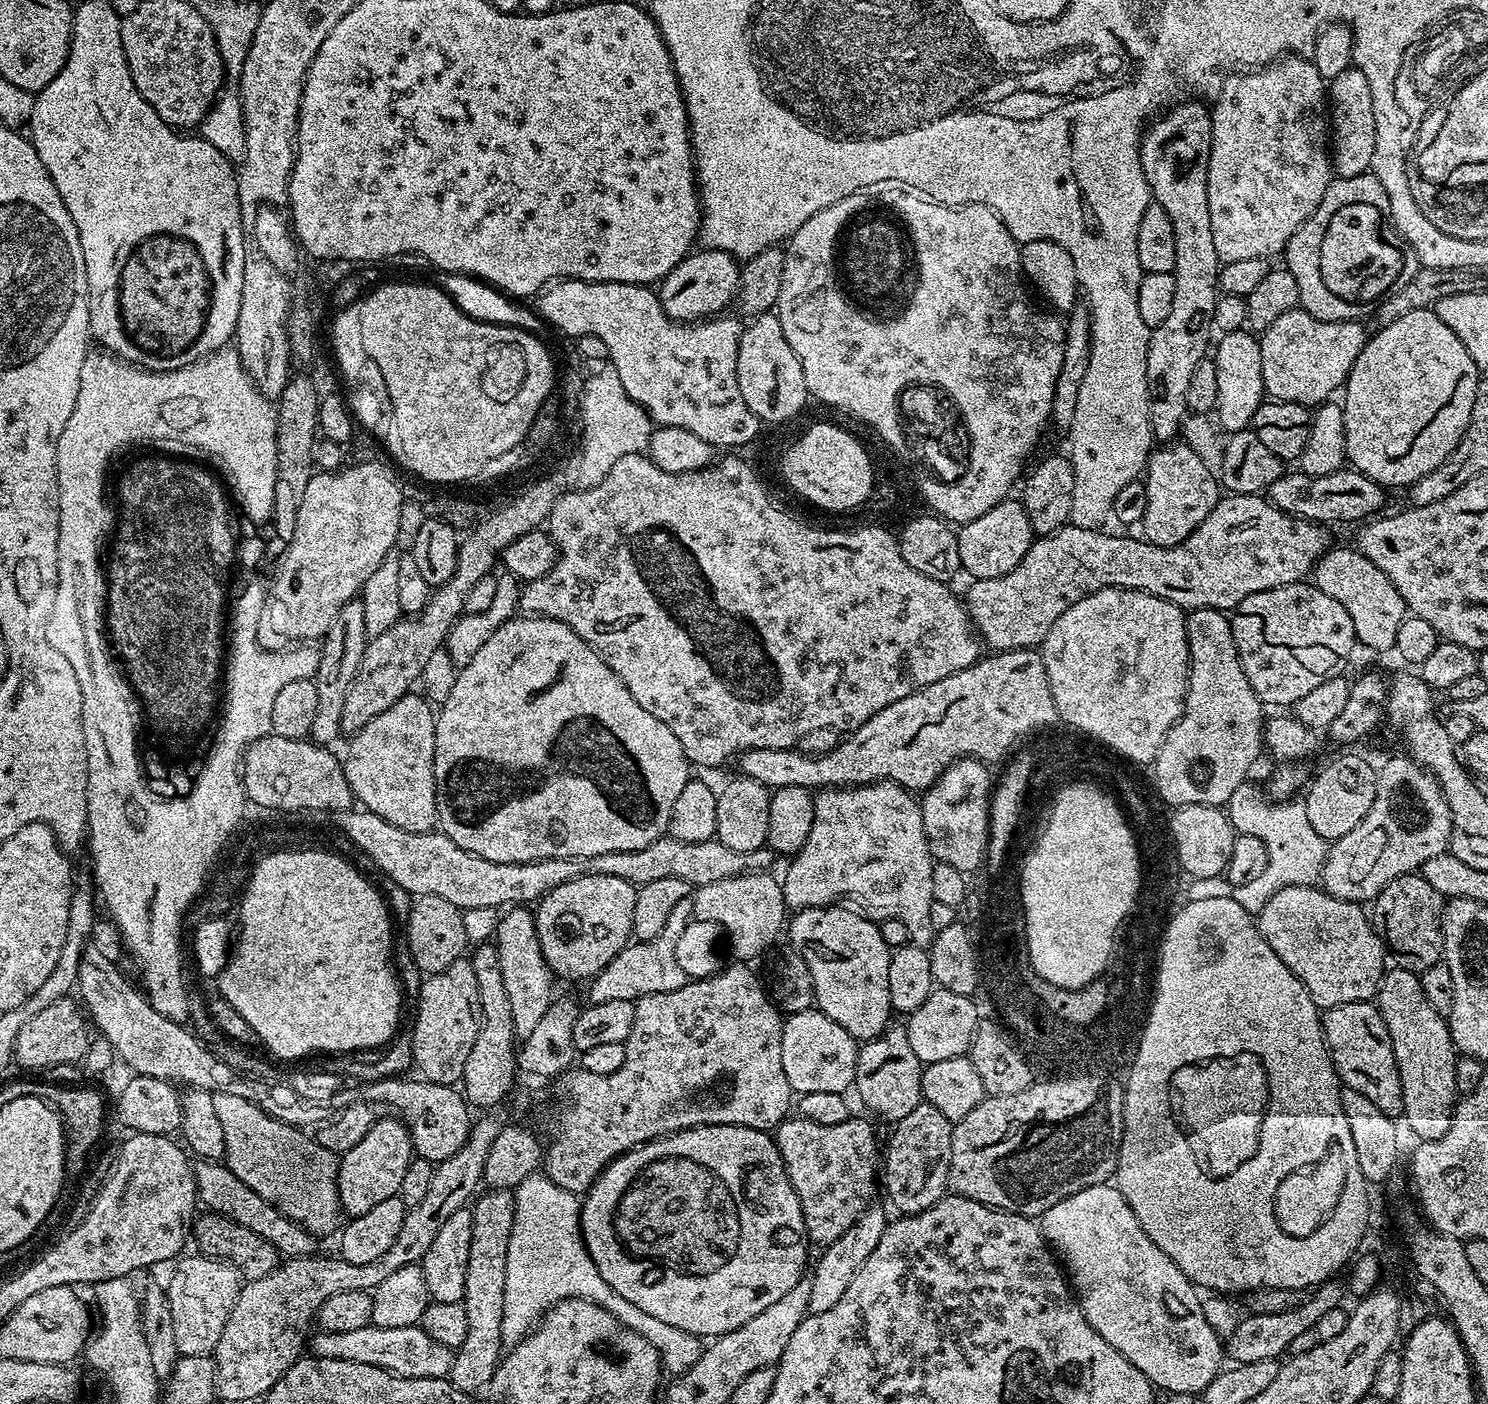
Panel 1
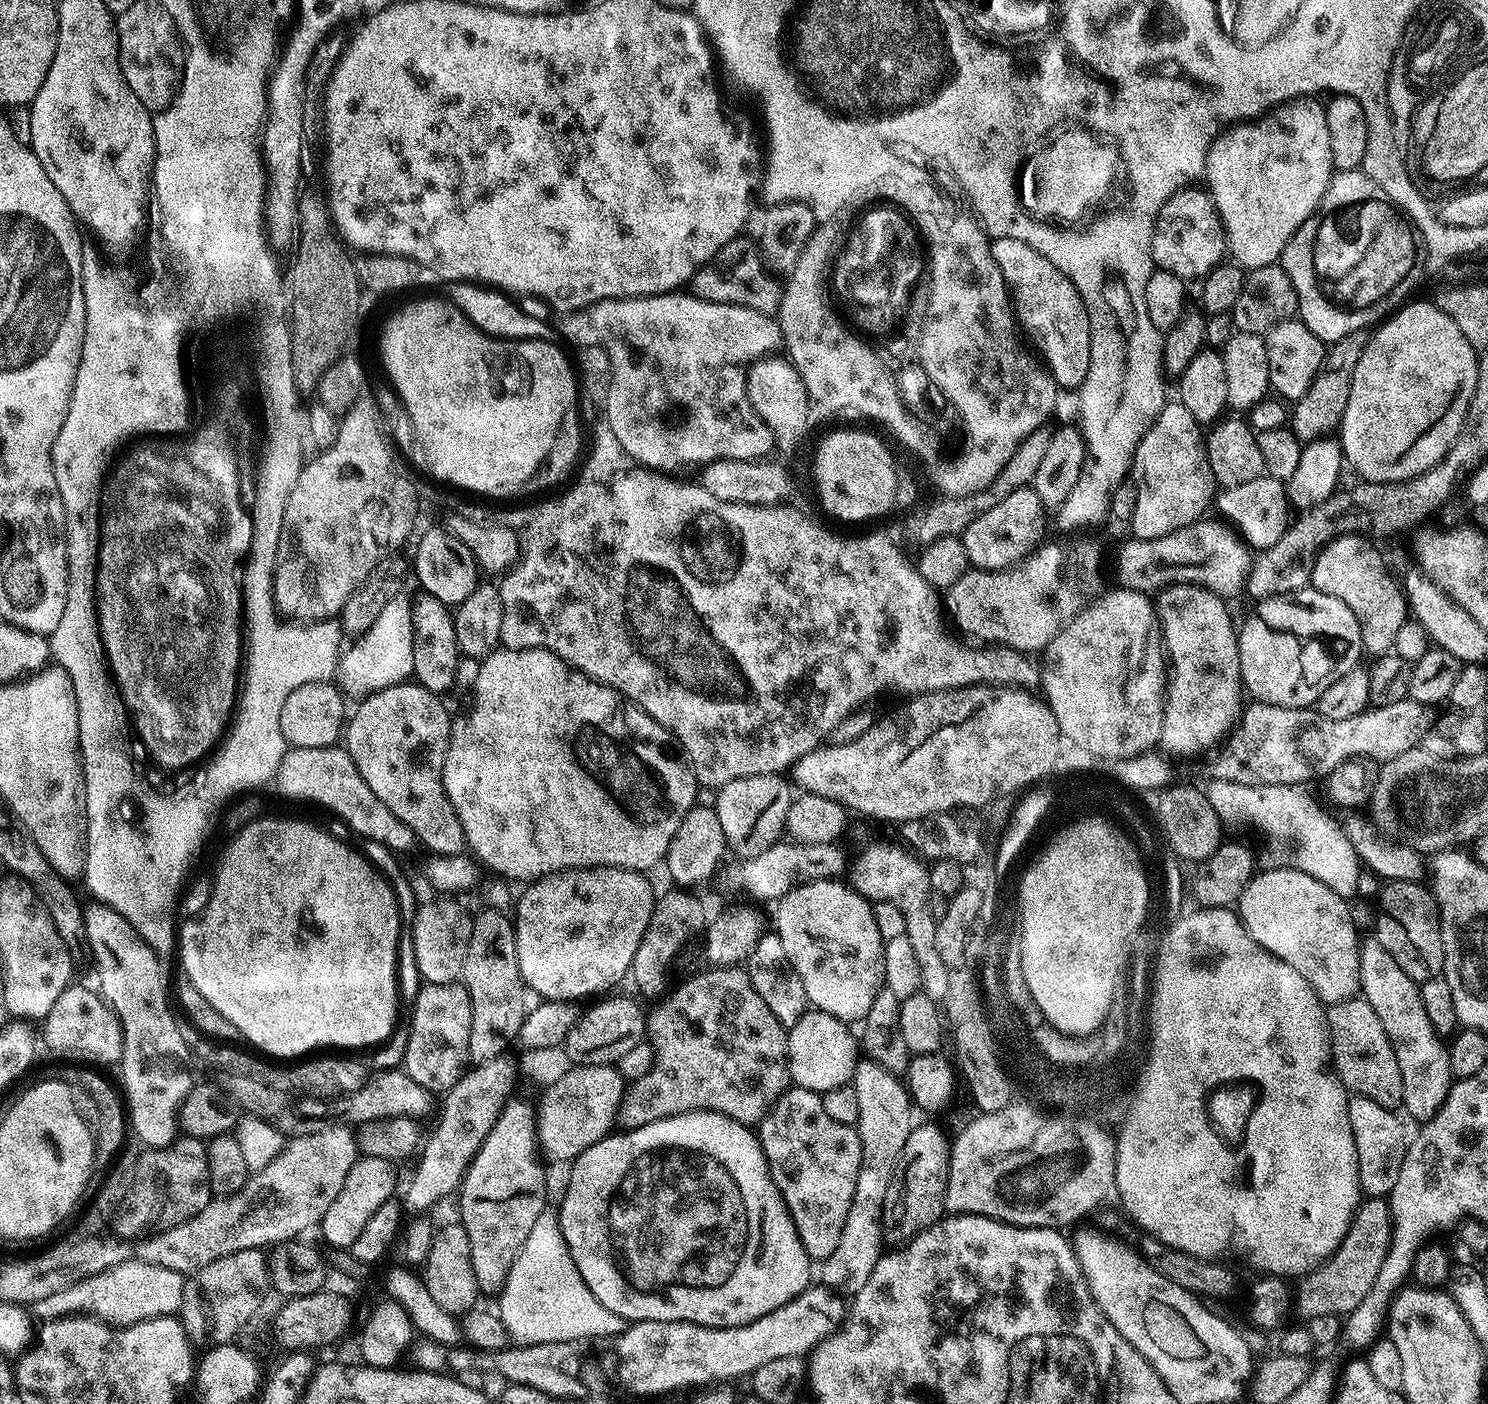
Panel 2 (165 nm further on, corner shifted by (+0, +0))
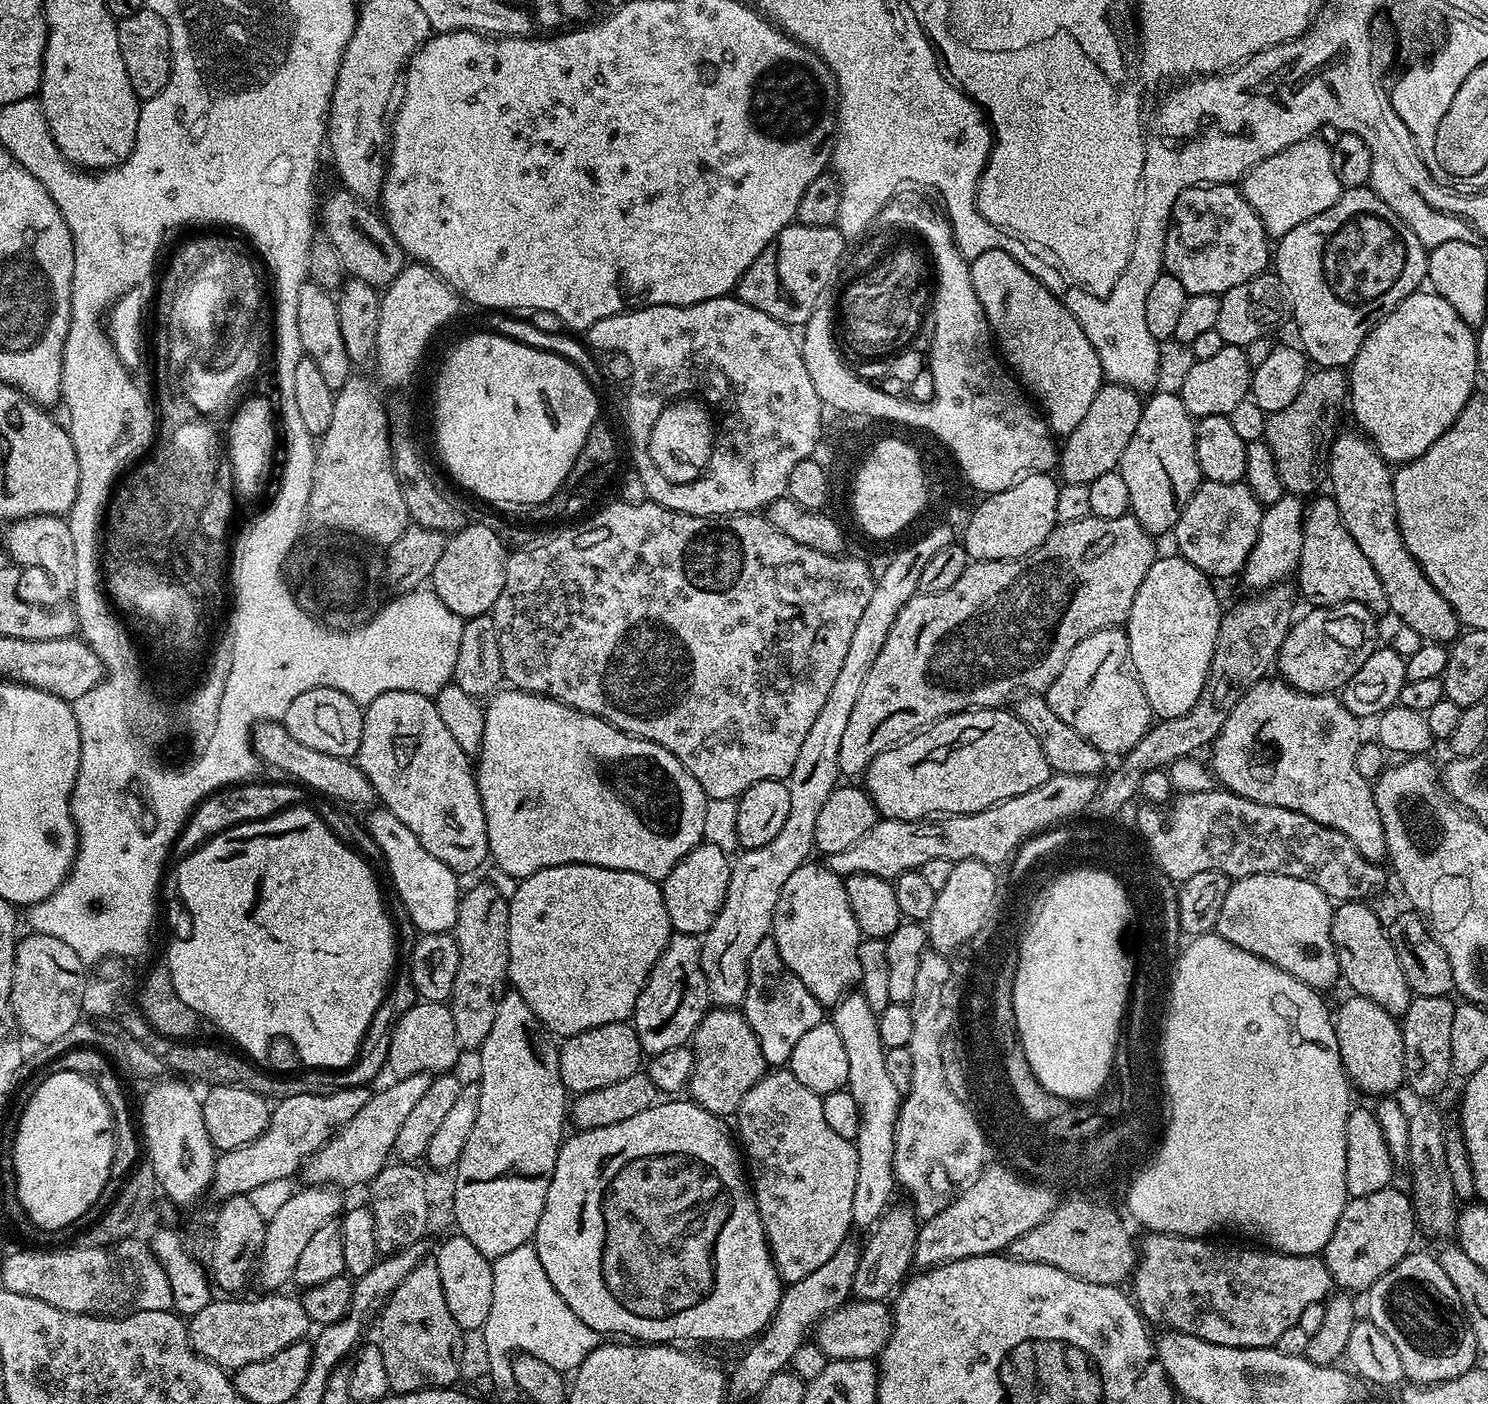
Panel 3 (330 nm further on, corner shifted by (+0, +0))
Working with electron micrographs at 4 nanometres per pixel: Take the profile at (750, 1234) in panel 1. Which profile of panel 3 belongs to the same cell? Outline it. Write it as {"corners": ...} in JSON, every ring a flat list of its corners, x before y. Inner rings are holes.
{"corners":[[668,1098,668,1099,665,1099,665,1100,668,1100,668,1101,666,1101,666,1102,665,1102,665,1104,663,1104,663,1102,657,1102,657,1103,655,1103,655,1104,653,1104,653,1105,652,1105,652,1107,651,1107,651,1108,647,1108,647,1109,646,1109,646,1110,642,1110,642,1114,634,1114,634,1118,626,1118,626,1122,614,1122,614,1126,602,1126,602,1127,601,1127,601,1128,586,1128,586,1129,583,1129,583,1130,580,1130,580,1131,577,1131,577,1132,576,1132,576,1133,575,1133,575,1134,576,1134,576,1135,577,1135,577,1136,572,1136,572,1135,569,1135,569,1136,568,1136,568,1137,567,1137,567,1139,565,1139,565,1141,564,1141,564,1143,563,1143,563,1144,561,1144,561,1145,560,1145,560,1153,559,1153,559,1154,558,1154,558,1158,557,1158,557,1159,556,1159,556,1165,555,1165,555,1166,554,1166,554,1178,550,1178,550,1190,546,1190,546,1206,545,1206,545,1207,544,1207,544,1209,543,1209,543,1210,542,1210,542,1218,538,1218,538,1230,537,1230,537,1231,536,1231,536,1234,535,1234,535,1237,534,1237,534,1243,535,1243,535,1245,536,1245,536,1253,537,1253,537,1254,538,1254,538,1262,542,1262,542,1270,546,1270,546,1278,550,1278,550,1286,554,1286,554,1290,558,1290,558,1294,562,1294,562,1302,566,1302,566,1306,570,1306,570,1310,574,1310,574,1314,578,1314,578,1318,582,1318,582,1322,586,1322,586,1326,590,1326,590,1330,594,1330,594,1331,595,1331,595,1332,599,1332,599,1333,601,1333,601,1334,607,1334,607,1332,617,1332,617,1334,618,1334,618,1335,620,1335,620,1336,617,1336,617,1337,620,1337,620,1338,631,1338,631,1339,632,1339,632,1340,633,1340,633,1341,636,1341,636,1342,647,1342,647,1343,649,1343,649,1344,672,1344,672,1343,673,1343,673,1342,688,1342,688,1341,684,1341,684,1340,744,1340,744,1341,743,1341,743,1342,748,1342,748,1341,751,1341,751,1340,752,1340,752,1339,753,1339,753,1338,755,1338,755,1337,757,1337,757,1336,759,1336,759,1335,760,1335,760,1333,761,1333,761,1332,763,1332,763,1331,764,1331,764,1328,765,1328,765,1327,766,1327,766,1325,768,1325,768,1323,770,1323,770,1321,771,1321,771,1320,772,1320,772,1316,773,1316,773,1314,775,1314,775,1313,776,1313,776,1307,777,1307,777,1306,778,1306,778,1302,779,1302,779,1301,780,1301,780,1294,781,1294,781,1291,782,1291,782,1281,781,1281,781,1278,780,1278,780,1275,778,1275,778,1274,777,1274,777,1272,776,1272,776,1267,775,1267,775,1266,774,1266,774,1262,773,1262,773,1261,772,1261,772,1251,770,1251,770,1250,769,1250,769,1249,768,1249,768,1239,766,1239,766,1238,765,1238,765,1236,764,1236,764,1227,763,1227,763,1226,762,1226,762,1222,761,1222,761,1221,760,1221,760,1215,759,1215,759,1214,758,1214,758,1210,757,1210,757,1209,756,1209,756,1197,755,1197,755,1195,754,1195,754,1192,753,1192,753,1189,752,1189,752,1188,751,1188,751,1187,750,1187,750,1184,749,1184,749,1181,748,1181,748,1180,747,1180,747,1179,746,1179,746,1168,745,1168,745,1165,744,1165,744,1164,743,1164,743,1163,742,1163,742,1156,741,1156,741,1153,740,1153,740,1152,739,1152,739,1151,738,1151,738,1148,737,1148,737,1145,736,1145,736,1144,735,1144,735,1143,734,1143,734,1140,733,1140,733,1137,732,1137,732,1136,731,1136,731,1135,730,1135,730,1132,729,1132,729,1136,730,1136,730,1137,728,1137,728,1132,727,1132,727,1130,726,1130,726,1129,724,1129,724,1124,725,1124,725,1121,724,1121,724,1120,723,1120,723,1119,721,1119,721,1117,718,1117,718,1116,715,1116,715,1115,714,1115,714,1114,710,1114,710,1113,709,1113,709,1112,708,1112,708,1111,706,1111,706,1109,704,1109,704,1108,700,1108,700,1107,699,1107,699,1106,697,1106,697,1105,696,1105,696,1104,694,1104,694,1103,692,1103,692,1101,691,1101,691,1099,688,1099,688,1098]]}

